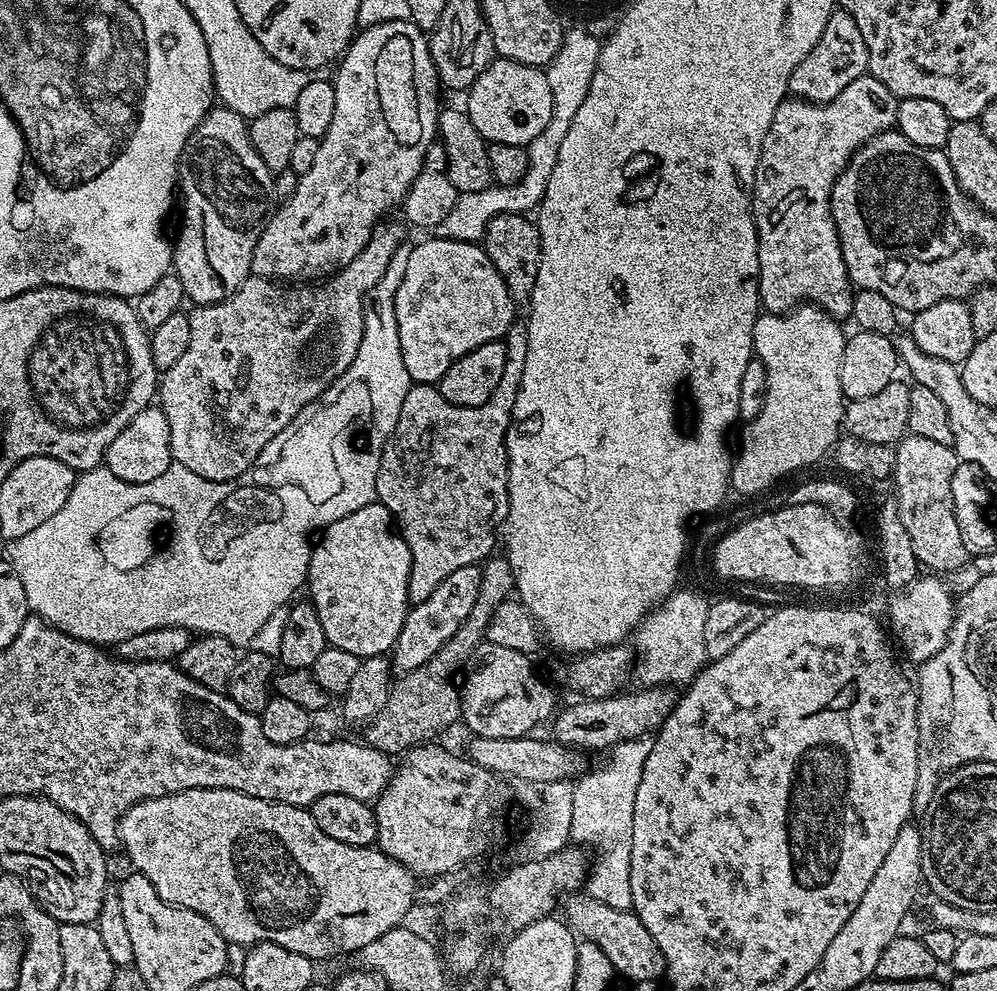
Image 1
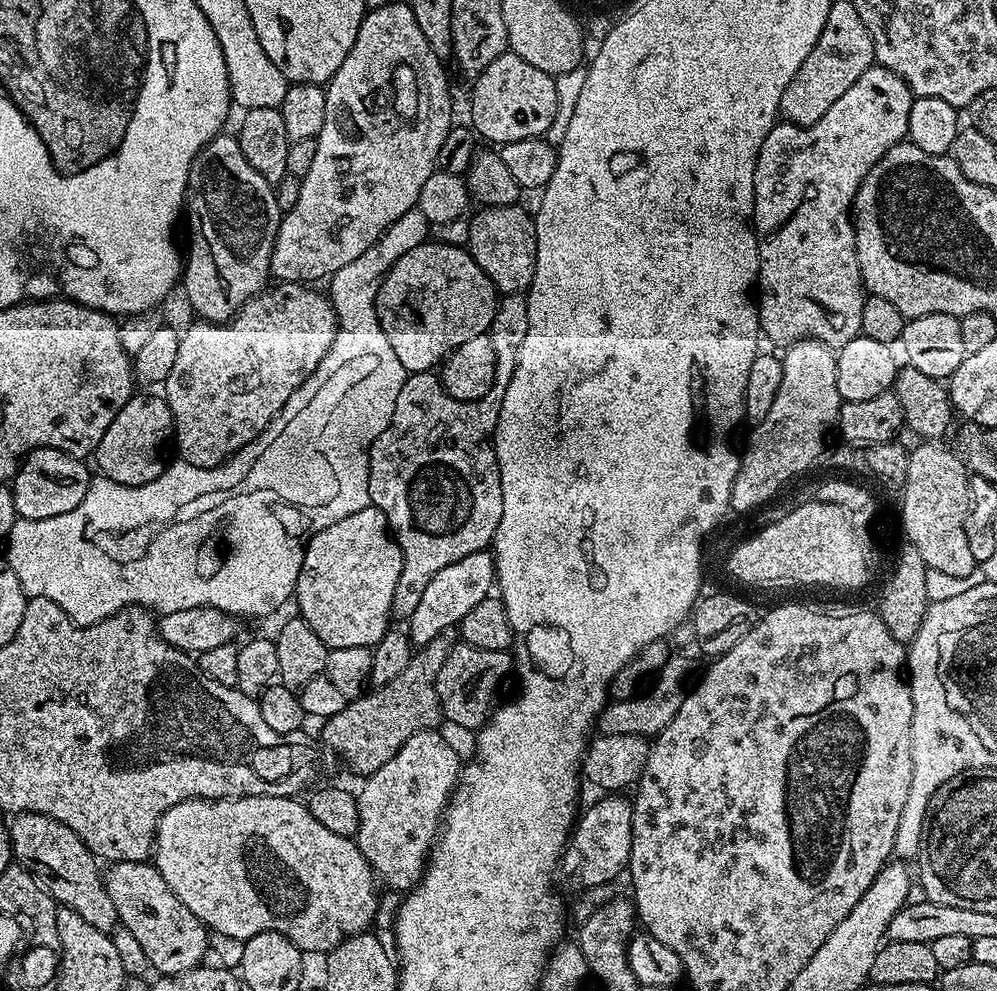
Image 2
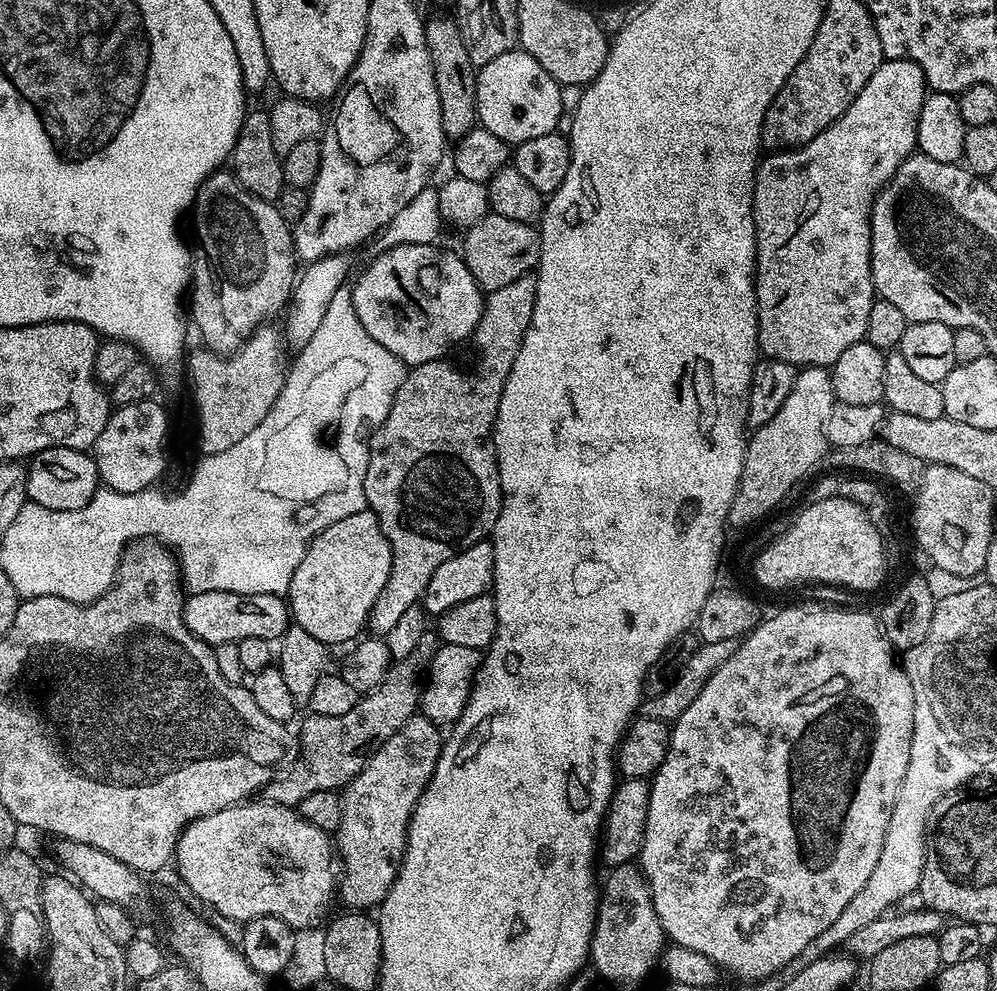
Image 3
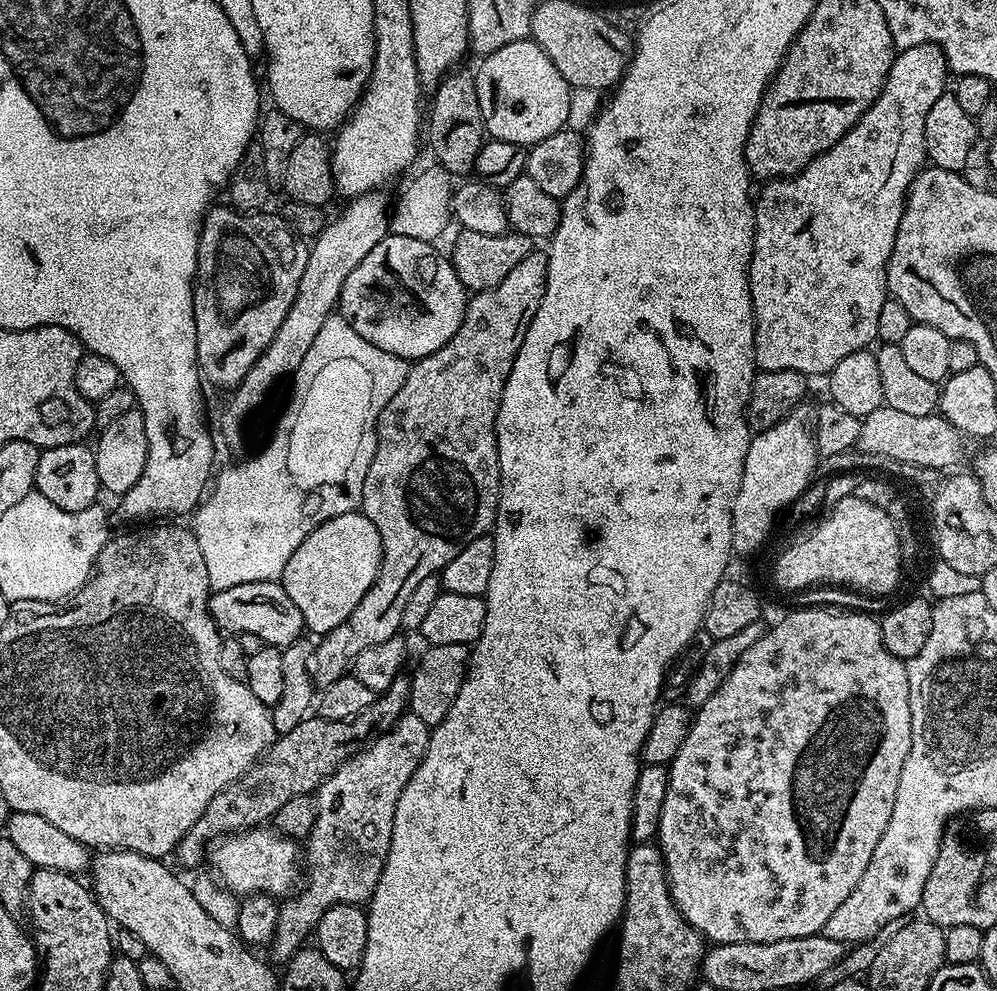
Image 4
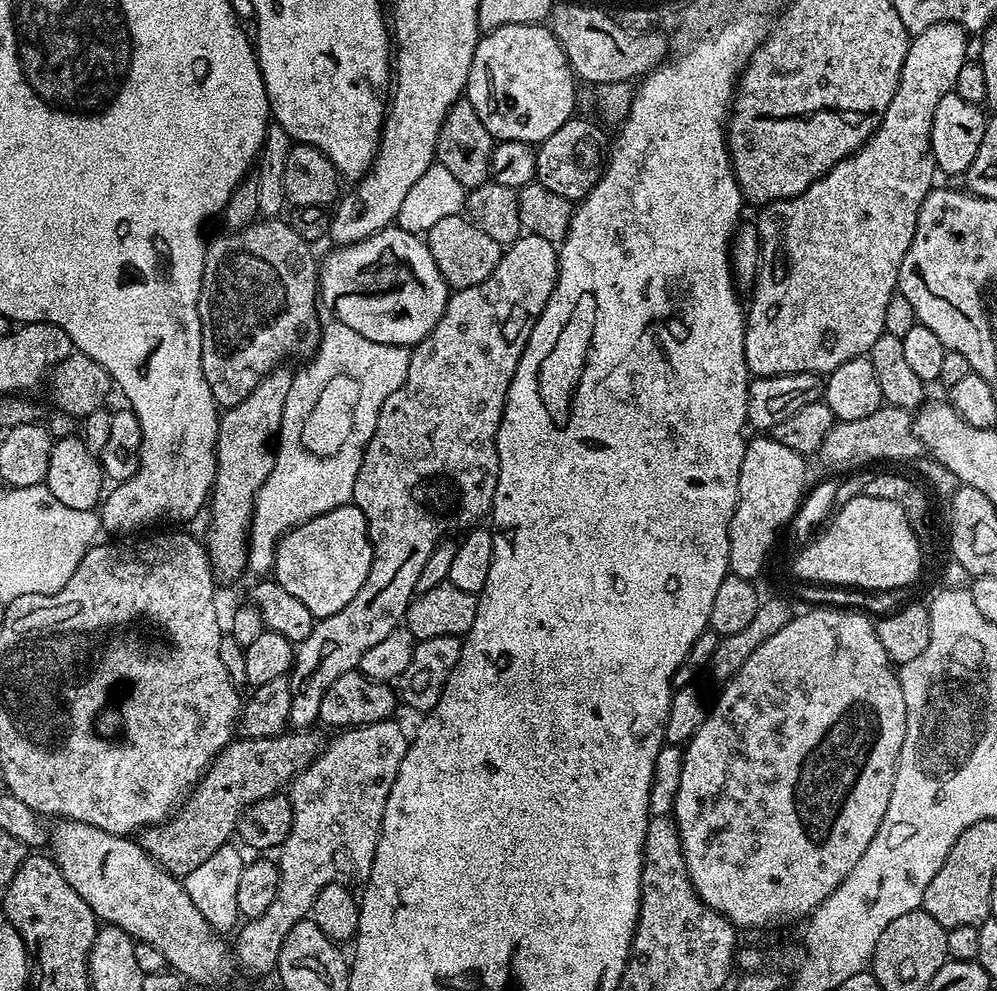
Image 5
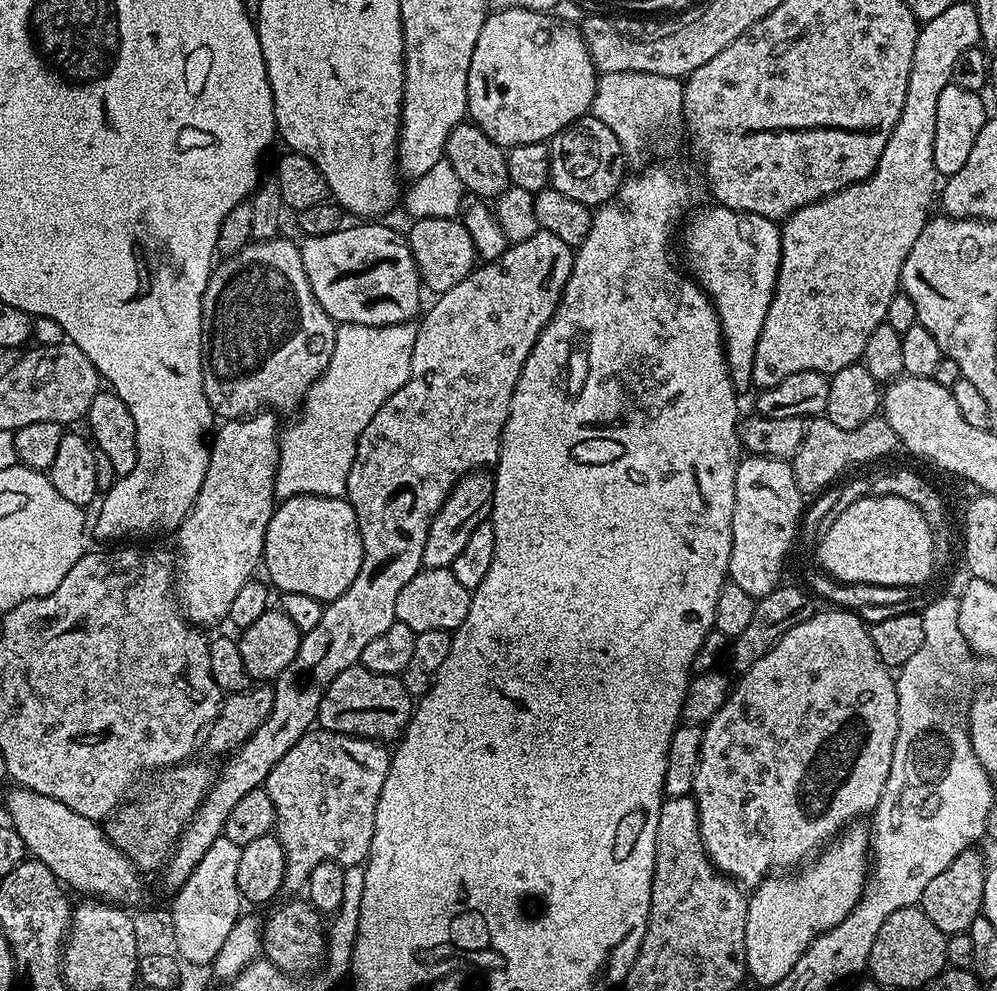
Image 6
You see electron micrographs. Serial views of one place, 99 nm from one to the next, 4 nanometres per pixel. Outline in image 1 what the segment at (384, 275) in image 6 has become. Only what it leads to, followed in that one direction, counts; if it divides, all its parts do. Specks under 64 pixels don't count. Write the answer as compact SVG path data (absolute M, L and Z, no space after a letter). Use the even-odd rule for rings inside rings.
M435 238L422 241L416 249L413 247L409 251L406 274L402 274L402 282L398 282L398 290L394 294L394 318L398 320L398 342L402 346L402 362L406 362L406 374L410 374L413 384L439 385L442 374L446 374L446 370L450 370L450 366L458 358L470 354L470 350L474 350L478 346L486 346L486 342L504 340L510 326L517 323L516 311L518 311L518 305L515 300L510 298L510 290L506 290L506 282L502 282L502 274L498 274L494 262L490 262L490 258L484 253L484 249L479 243L471 244L470 242L437 240Z

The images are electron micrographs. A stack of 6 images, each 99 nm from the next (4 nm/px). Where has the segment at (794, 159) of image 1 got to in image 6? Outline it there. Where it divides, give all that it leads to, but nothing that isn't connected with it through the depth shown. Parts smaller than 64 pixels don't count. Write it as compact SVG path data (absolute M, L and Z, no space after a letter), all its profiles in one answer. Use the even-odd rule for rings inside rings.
M957 2L954 6L950 6L950 10L942 10L942 14L938 14L938 18L923 21L914 46L914 62L910 62L910 82L906 90L906 102L902 106L902 114L894 126L894 130L890 134L890 142L886 142L886 150L882 150L882 158L878 158L878 166L862 182L851 184L848 188L843 188L833 196L814 202L810 206L802 206L794 215L783 221L780 230L780 269L776 275L776 295L770 302L770 310L766 310L766 322L762 322L762 334L758 334L758 346L754 350L752 383L757 389L763 390L770 386L778 386L778 382L782 382L782 378L790 378L790 374L798 374L798 370L814 370L831 374L857 363L863 357L870 334L874 334L876 327L884 323L886 306L890 306L890 298L894 298L894 294L900 288L900 271L906 262L906 254L910 254L910 246L914 246L914 242L918 242L918 234L922 234L922 230L928 225L930 213L933 211L933 209L931 210L932 204L934 208L934 197L938 192L938 173L934 166L934 125L938 108L938 94L942 94L942 90L950 83L952 67L958 54L962 54L968 48L975 48L979 44L980 27L976 17L975 3Z

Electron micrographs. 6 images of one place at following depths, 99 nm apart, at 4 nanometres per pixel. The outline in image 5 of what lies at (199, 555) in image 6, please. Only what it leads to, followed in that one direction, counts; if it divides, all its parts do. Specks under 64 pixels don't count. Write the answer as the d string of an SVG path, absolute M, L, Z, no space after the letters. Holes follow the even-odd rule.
M281 366L267 372L260 379L258 386L242 402L238 402L232 408L223 409L220 416L220 425L216 435L216 481L212 484L210 493L210 512L212 517L208 520L208 540L206 547L208 559L212 563L212 571L217 577L225 576L232 580L240 576L248 568L248 533L252 527L252 511L258 490L262 490L262 482L270 478L270 470L274 466L274 438L280 435L280 423L282 422L282 410L286 402L286 394L290 394L293 369Z

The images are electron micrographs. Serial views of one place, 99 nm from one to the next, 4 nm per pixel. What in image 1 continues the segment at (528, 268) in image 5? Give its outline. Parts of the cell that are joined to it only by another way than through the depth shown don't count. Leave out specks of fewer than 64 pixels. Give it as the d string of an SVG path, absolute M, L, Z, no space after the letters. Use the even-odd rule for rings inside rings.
M517 322L510 326L508 335L504 340L506 346L506 370L502 370L502 379L499 380L494 394L482 406L454 406L442 398L439 387L430 384L413 384L406 394L406 402L402 402L402 414L398 414L398 422L394 430L388 436L388 441L384 444L382 458L378 466L378 478L376 479L376 500L386 506L386 510L392 515L395 527L400 536L406 542L406 546L412 555L412 565L410 566L410 582L408 583L408 603L409 605L418 602L426 602L430 594L434 594L434 589L439 586L444 579L454 570L462 566L480 564L493 555L494 549L498 544L498 529L503 525L508 516L508 455L506 454L506 430L512 421L512 411L516 395L522 382L522 370L526 366L526 350L528 349L528 325L524 322Z

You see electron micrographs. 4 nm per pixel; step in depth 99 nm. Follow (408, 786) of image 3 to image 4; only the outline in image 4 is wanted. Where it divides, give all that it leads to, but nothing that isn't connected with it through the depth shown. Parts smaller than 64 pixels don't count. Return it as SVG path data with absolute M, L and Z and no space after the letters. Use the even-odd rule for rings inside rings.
M405 714L390 731L379 733L345 764L338 766L338 770L316 789L316 821L312 833L306 837L306 880L309 884L305 883L280 904L278 926L270 945L274 959L287 962L299 952L305 943L303 940L315 933L318 922L322 922L322 914L326 914L330 906L364 906L372 899L390 850L398 798L402 798L406 782L410 782L426 754L429 735L430 726L422 722L422 718Z

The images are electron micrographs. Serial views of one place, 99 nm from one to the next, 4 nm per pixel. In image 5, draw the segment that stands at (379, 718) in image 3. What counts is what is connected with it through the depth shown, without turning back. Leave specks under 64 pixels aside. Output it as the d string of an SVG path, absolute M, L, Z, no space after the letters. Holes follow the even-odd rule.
M285 730L278 736L270 738L233 739L231 744L223 748L212 761L207 772L200 777L187 800L180 805L178 811L169 816L162 824L153 824L141 831L138 842L145 848L149 856L177 878L186 877L197 869L219 847L229 843L236 831L236 823L251 804L262 798L270 798L281 790L287 789L292 780L315 756L322 751L322 739L316 730Z

